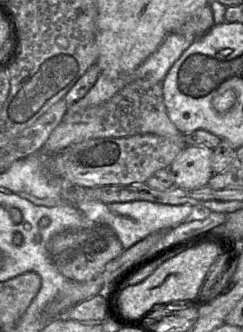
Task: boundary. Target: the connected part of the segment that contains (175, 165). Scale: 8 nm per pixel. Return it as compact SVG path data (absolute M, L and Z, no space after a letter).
M186 146L168 167L175 187L193 190L208 185L214 175L212 155L209 147Z

